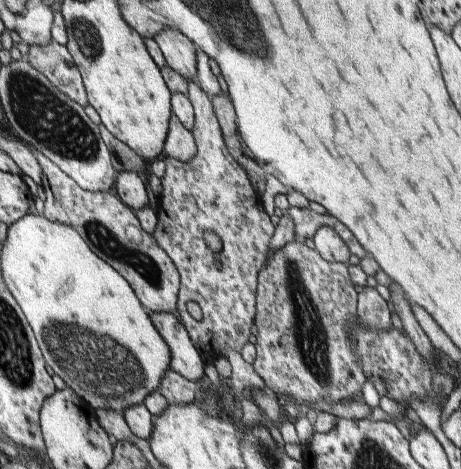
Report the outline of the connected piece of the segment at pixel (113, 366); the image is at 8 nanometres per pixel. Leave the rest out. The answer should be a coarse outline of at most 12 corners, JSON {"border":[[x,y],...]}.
{"border":[[14,222],[3,277],[93,409],[160,390],[172,350],[71,225]]}

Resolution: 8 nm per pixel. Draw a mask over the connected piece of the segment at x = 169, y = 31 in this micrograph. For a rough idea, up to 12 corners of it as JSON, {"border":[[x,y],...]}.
{"border":[[164,28],[153,39],[165,62],[195,80],[196,47],[178,28]]}

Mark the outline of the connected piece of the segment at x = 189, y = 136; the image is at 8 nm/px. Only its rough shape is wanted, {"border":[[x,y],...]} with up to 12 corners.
{"border":[[173,115],[166,157],[192,162],[194,134]]}

